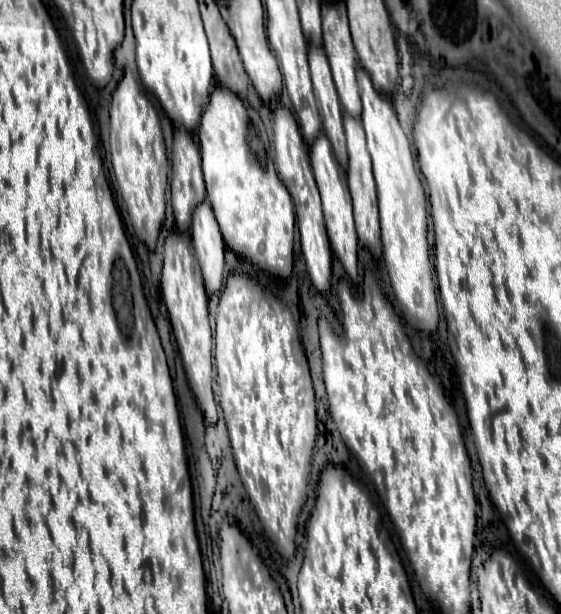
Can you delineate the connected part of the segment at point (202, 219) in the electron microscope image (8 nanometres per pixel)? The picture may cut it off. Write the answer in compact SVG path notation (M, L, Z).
M203 200L193 210L191 238L193 238L193 246L201 264L207 292L221 290L223 270L225 270L225 242L223 242L219 224L213 216L213 208L207 200Z

